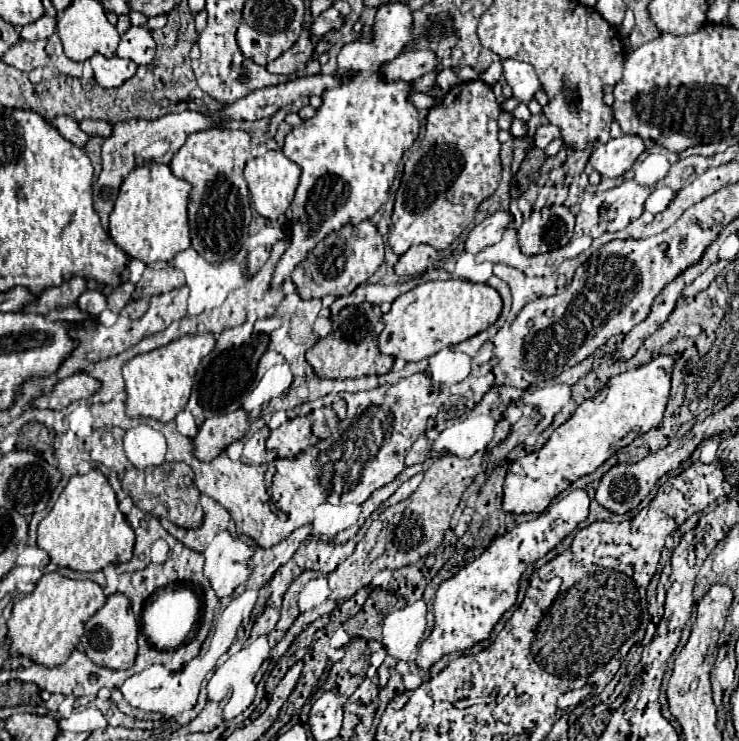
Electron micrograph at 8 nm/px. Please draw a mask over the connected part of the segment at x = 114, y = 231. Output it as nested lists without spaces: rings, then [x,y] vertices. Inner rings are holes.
[[[149,162],[129,172],[123,180],[115,208],[109,218],[111,240],[129,256],[145,264],[171,262],[179,252],[191,246],[187,226],[187,202],[191,184],[173,176],[165,164]]]

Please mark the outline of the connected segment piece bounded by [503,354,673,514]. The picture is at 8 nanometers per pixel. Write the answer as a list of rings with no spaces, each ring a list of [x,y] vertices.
[[[661,354],[635,370],[613,376],[595,398],[585,400],[567,422],[553,430],[541,450],[511,462],[503,484],[503,510],[509,514],[541,514],[577,478],[595,472],[617,450],[629,446],[637,434],[655,428],[669,400],[671,368],[673,358]]]

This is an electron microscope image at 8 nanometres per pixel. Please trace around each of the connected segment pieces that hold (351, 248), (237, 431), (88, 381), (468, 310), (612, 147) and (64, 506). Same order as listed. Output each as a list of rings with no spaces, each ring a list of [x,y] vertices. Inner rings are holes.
[[[363,220],[355,226],[345,226],[339,232],[329,234],[293,270],[291,280],[303,300],[323,298],[327,294],[339,298],[339,296],[351,294],[361,282],[367,282],[367,278],[373,276],[381,264],[383,264],[383,238],[369,220]],[[345,254],[347,254],[347,260],[345,260]]]
[[[243,408],[231,414],[219,414],[207,418],[199,428],[197,436],[193,438],[195,456],[203,462],[209,462],[215,456],[219,456],[229,444],[241,440],[247,434],[247,430],[249,430],[249,416]]]
[[[87,372],[65,378],[61,382],[57,382],[57,388],[37,400],[33,400],[35,408],[51,408],[51,410],[59,410],[65,408],[77,400],[87,400],[93,394],[97,394],[101,388],[101,382],[93,376],[89,376]]]
[[[469,280],[423,282],[401,294],[393,302],[391,310],[383,316],[385,328],[379,334],[379,350],[407,362],[429,358],[441,348],[459,344],[487,330],[499,318],[501,308],[501,296],[489,284],[475,284]]]
[[[623,134],[619,138],[609,140],[603,146],[597,146],[589,158],[591,166],[605,178],[623,176],[637,160],[637,156],[645,150],[645,144],[639,136]]]
[[[99,468],[87,474],[71,476],[53,510],[39,522],[37,544],[49,558],[79,572],[97,572],[107,564],[129,562],[135,546],[135,532],[123,512],[117,508],[117,498]]]

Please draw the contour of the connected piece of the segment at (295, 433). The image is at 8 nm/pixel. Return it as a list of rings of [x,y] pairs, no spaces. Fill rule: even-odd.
[[[305,416],[287,420],[279,428],[271,430],[267,448],[275,450],[279,458],[295,458],[311,442],[311,422]]]

